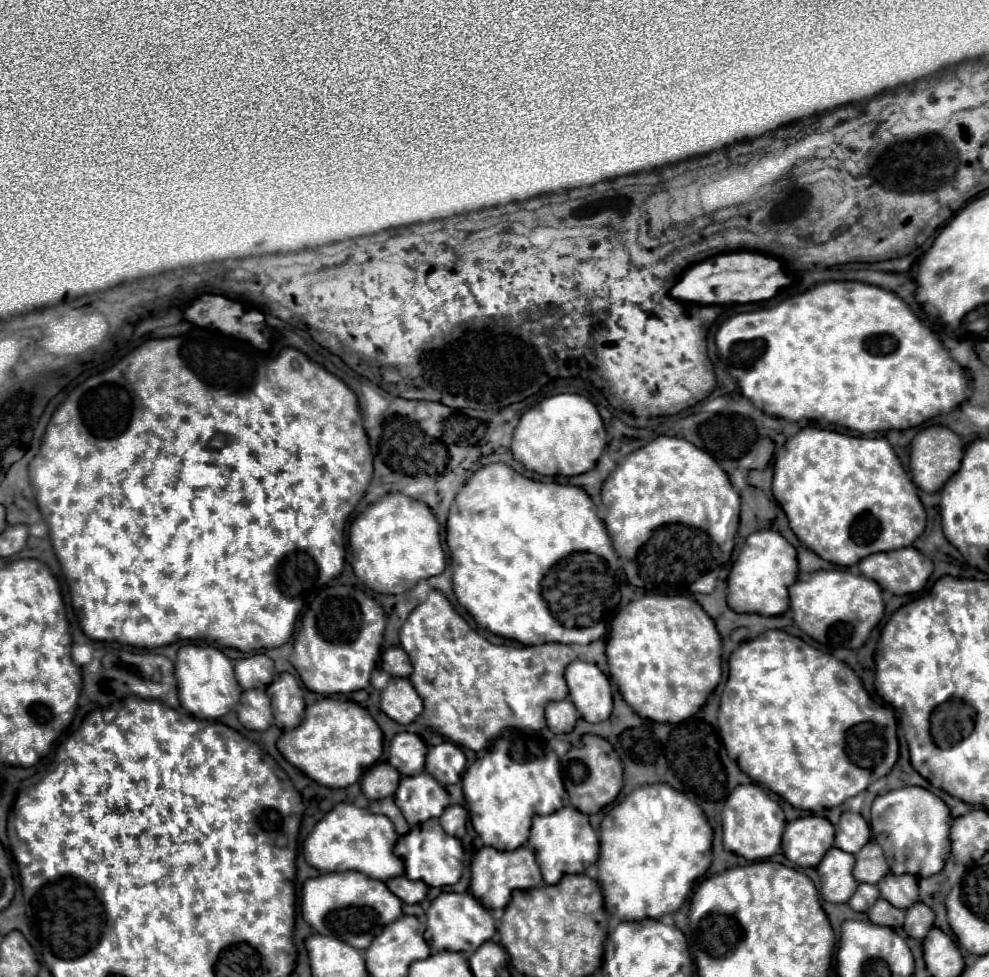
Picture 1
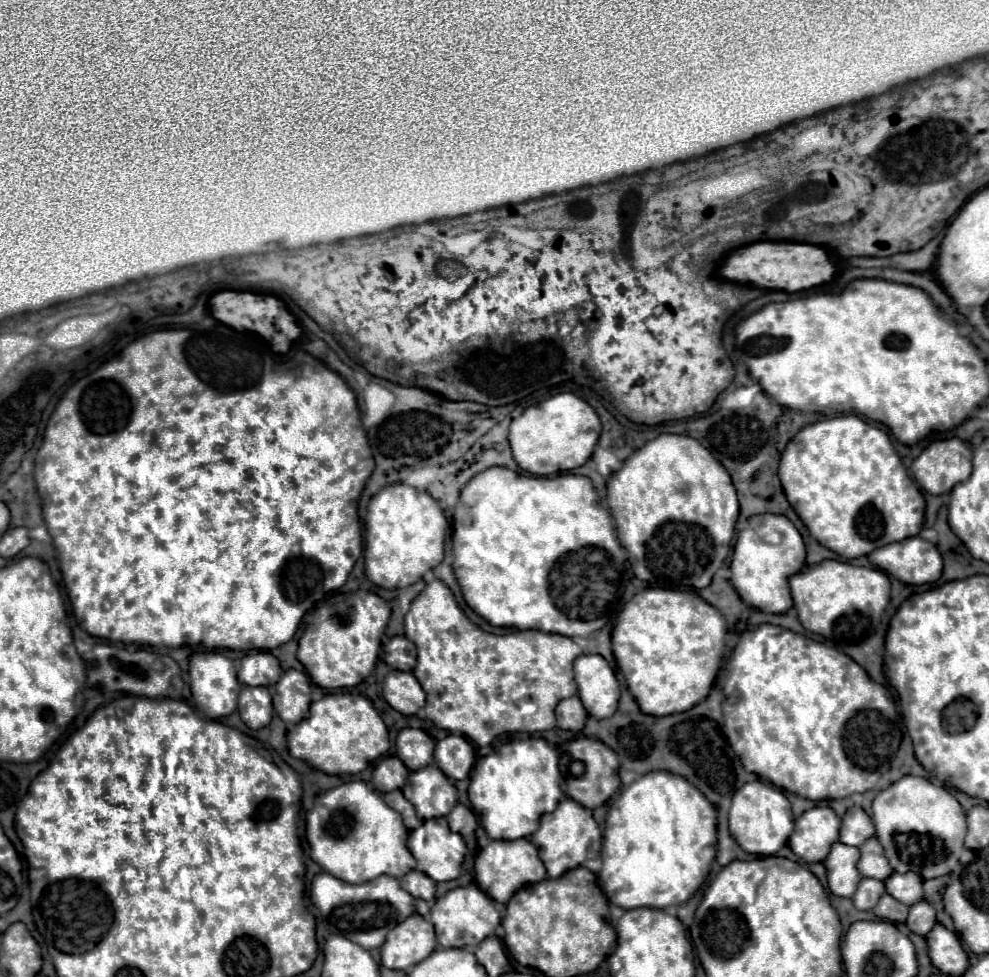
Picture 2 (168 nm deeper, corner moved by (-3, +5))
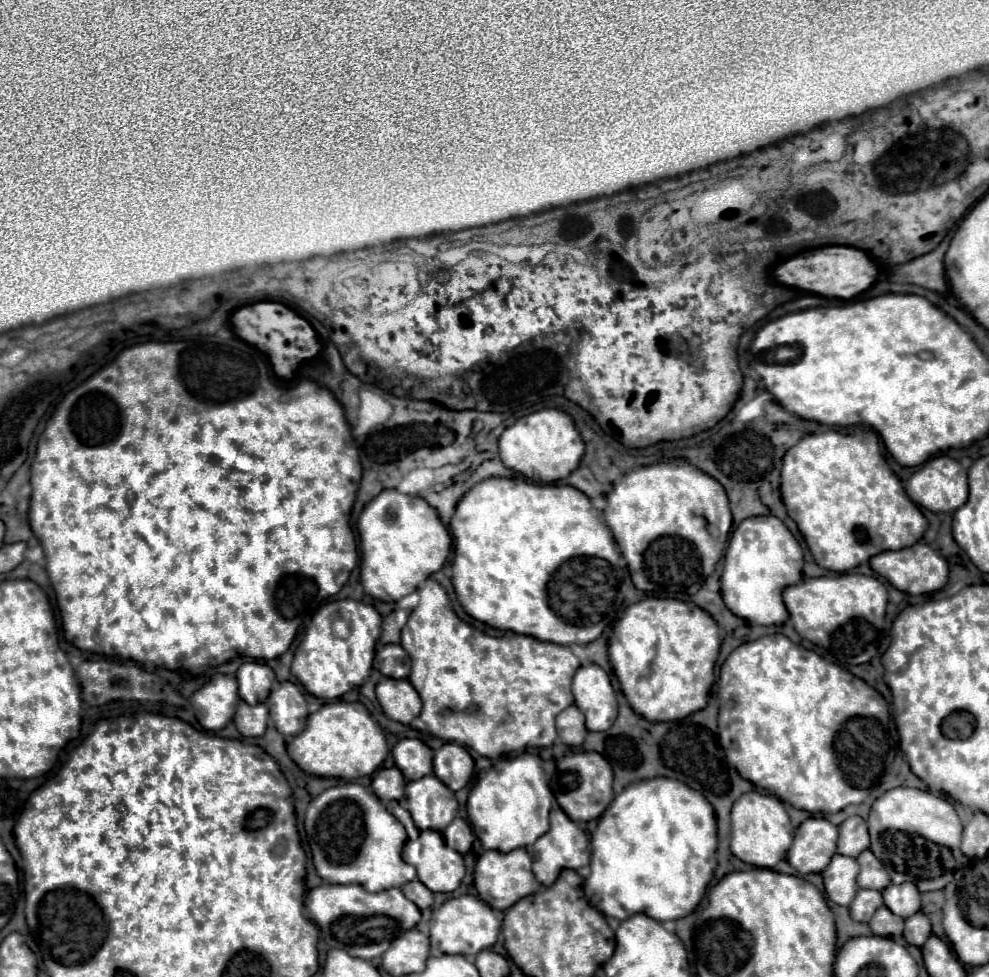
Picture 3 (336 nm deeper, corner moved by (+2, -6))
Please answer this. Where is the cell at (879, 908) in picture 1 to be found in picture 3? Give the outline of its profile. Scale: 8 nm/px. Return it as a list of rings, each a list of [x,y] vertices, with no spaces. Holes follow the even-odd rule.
[[[886,906],[878,908],[870,920],[870,928],[876,936],[902,936],[904,920],[900,916],[894,916]]]

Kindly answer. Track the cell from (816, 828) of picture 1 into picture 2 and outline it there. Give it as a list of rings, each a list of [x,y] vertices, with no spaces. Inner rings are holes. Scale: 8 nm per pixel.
[[[813,807],[795,819],[795,833],[789,837],[789,847],[803,861],[819,863],[839,839],[839,825],[841,819],[831,807]]]

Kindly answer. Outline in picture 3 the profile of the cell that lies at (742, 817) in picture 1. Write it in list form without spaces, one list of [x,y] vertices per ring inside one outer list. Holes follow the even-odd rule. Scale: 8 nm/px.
[[[748,792],[734,802],[730,850],[742,862],[758,868],[774,868],[786,856],[792,844],[792,834],[794,828],[790,824],[790,816],[778,798],[764,796],[758,792]]]

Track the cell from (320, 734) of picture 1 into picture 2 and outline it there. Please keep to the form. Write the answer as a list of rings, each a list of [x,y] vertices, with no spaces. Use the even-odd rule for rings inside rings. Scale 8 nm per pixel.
[[[359,693],[325,695],[321,701],[311,703],[311,715],[287,733],[289,753],[327,775],[361,773],[371,761],[387,753],[389,747],[389,733],[383,719],[371,701]]]

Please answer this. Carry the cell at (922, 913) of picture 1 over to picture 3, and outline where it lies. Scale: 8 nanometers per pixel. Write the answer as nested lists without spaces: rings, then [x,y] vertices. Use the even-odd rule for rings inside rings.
[[[916,912],[914,916],[906,918],[904,938],[906,938],[908,944],[920,948],[920,946],[928,940],[930,934],[932,934],[932,930],[930,930],[930,920],[928,920],[922,912]]]

